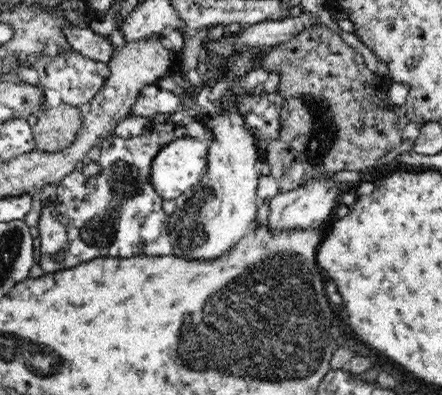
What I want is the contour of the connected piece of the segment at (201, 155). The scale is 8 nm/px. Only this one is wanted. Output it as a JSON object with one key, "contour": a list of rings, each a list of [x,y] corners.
{"contour":[[[185,136],[181,139],[171,141],[161,152],[155,156],[151,165],[150,181],[155,192],[163,200],[177,200],[180,196],[204,181],[208,167],[208,149],[206,140]]]}

